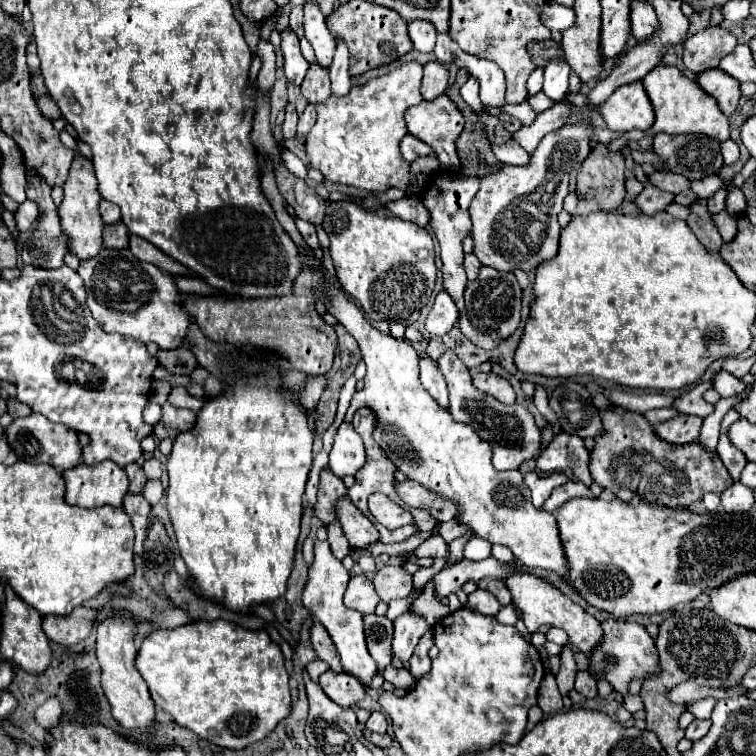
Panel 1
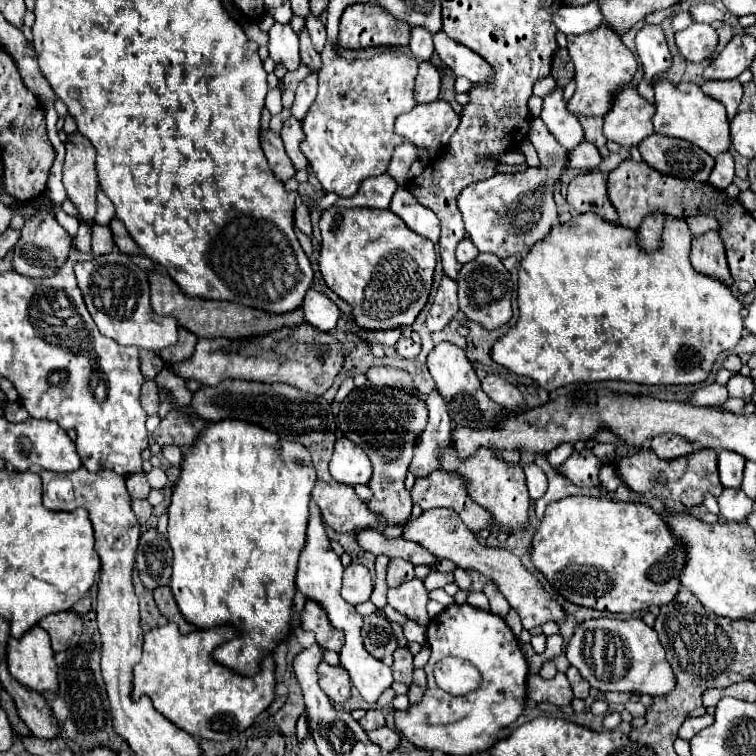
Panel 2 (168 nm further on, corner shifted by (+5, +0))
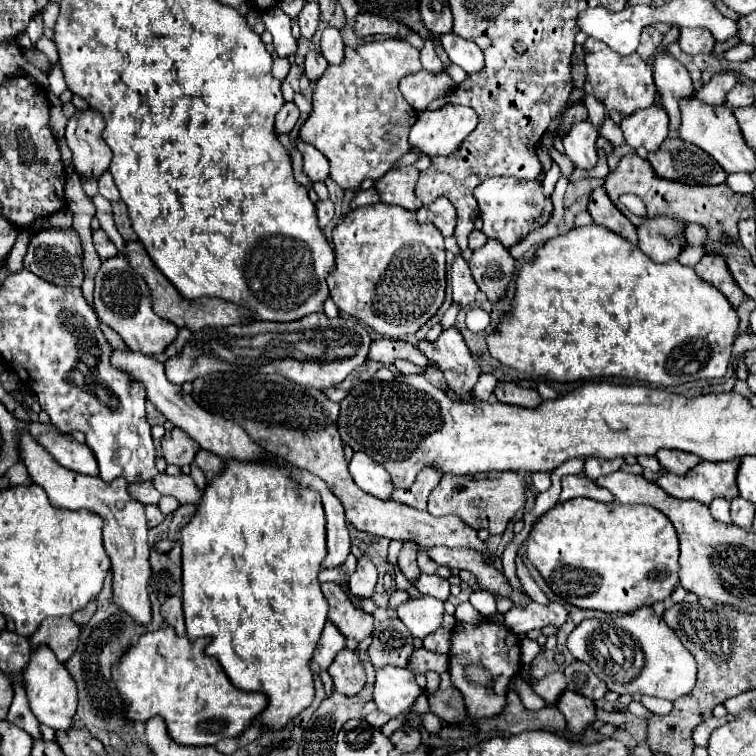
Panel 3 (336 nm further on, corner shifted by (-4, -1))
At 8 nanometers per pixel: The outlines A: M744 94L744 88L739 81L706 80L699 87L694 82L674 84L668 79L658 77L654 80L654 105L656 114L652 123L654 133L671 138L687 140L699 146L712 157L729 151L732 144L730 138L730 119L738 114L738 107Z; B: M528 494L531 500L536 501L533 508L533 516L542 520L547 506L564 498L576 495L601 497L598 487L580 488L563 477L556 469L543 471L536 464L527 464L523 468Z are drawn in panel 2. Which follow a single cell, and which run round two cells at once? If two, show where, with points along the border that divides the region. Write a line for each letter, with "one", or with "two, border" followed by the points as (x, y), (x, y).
A: two, border (701, 87), (705, 93), (716, 99), (724, 107), (726, 118), (729, 121)
B: two, border (545, 472), (547, 487), (535, 500)

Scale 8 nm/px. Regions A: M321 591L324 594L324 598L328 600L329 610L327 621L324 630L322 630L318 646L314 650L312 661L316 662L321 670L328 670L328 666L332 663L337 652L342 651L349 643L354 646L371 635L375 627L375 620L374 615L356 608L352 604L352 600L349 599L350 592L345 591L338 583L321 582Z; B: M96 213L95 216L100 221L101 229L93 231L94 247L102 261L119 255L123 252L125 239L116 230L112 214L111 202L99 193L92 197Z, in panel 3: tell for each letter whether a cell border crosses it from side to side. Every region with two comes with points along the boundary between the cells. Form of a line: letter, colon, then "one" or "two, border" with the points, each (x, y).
A: two, border (327, 620), (344, 636), (348, 643)
B: two, border (101, 227), (109, 240), (121, 252)

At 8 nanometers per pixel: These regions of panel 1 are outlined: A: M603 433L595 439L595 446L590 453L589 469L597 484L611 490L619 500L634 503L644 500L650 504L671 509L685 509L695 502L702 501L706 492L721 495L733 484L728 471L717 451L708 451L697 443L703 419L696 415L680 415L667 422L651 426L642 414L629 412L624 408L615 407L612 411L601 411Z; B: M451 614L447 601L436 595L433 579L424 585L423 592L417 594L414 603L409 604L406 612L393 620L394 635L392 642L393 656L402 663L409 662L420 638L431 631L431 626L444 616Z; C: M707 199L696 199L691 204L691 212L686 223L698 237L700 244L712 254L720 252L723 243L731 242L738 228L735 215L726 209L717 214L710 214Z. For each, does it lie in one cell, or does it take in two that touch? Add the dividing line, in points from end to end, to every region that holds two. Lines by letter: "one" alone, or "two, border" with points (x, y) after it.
A: two, border (654, 426), (655, 433), (669, 444), (696, 443)
B: two, border (414, 603), (413, 607), (431, 625)
C: two, border (711, 215), (711, 221), (723, 242)

